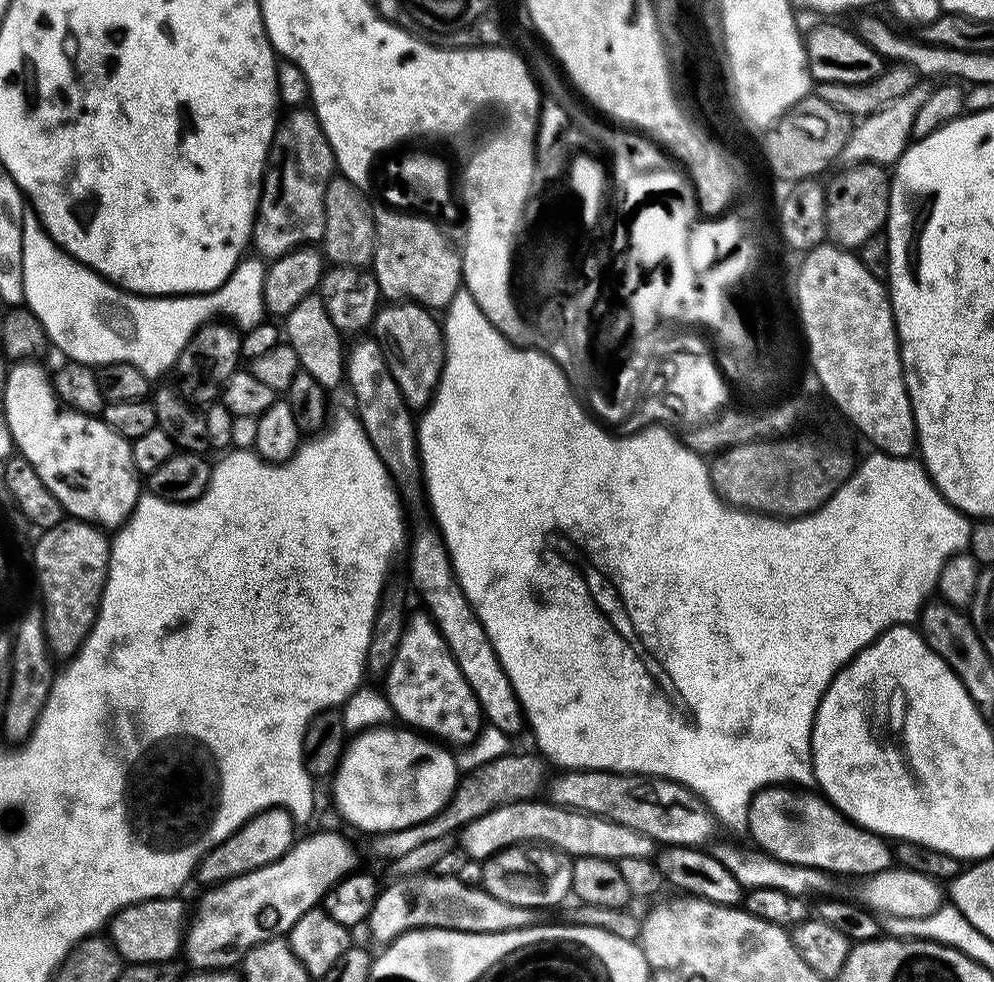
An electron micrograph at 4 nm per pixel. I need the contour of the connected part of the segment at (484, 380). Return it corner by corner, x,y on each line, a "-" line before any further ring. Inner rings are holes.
466,290
458,291
448,304
442,316
442,327
444,329
444,369
440,375
440,381
436,387
436,393
428,407
423,409
418,416
418,427
416,430
416,443
420,446
420,467
422,477
428,482
428,488
433,488
433,503
435,514
439,524
444,524
446,534
452,543
452,556
460,567
460,581
466,588
464,593
475,610
476,616
482,622
502,666
512,683
512,689
520,700
520,706
524,710
527,727
532,728
532,736
536,739
539,755
547,758
553,765
561,764
564,770
573,768
599,768
602,772
634,772
641,776
662,776
666,780
673,780
679,784
685,784
690,791
700,797
704,804
716,817
721,825
724,824
732,832
747,833
748,811
754,794
761,788
773,786
812,786
815,785
816,775
812,769
812,723
816,717
816,711
820,705
822,694
830,686
836,673
852,661
867,644
873,644
887,628
893,628
896,624
907,624
909,626
917,623
920,609
929,603
930,597
936,592
938,574
942,566
951,558
955,552
963,552
969,547
968,539
972,536
973,521
965,513
961,512
955,504
949,502
935,484
932,477
928,475
923,463
919,459
907,456
887,456
879,450
873,451
873,456
868,456
864,461
855,465
854,471
842,487
836,490
821,508
815,508
806,516
793,516
791,518
777,518
772,514
757,514
752,510
733,508
724,503
712,486
712,479
708,473
709,465
696,452
691,452
686,445
676,438
677,433
672,428
667,432
657,431
652,428
643,435
633,436
628,440
608,440
601,435
586,420
582,414
583,403
573,391
568,377
561,365
557,364
551,356
543,351
537,351
525,347
517,347
508,337
494,327
482,314
478,302
-
628,580
628,588
619,588
618,585

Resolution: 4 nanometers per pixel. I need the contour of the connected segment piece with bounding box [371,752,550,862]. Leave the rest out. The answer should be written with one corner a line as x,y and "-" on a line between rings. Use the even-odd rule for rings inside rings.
520,752
517,756
513,754
500,756
497,760
486,762
472,771
465,771
457,779
456,789
448,799
448,805
438,814
434,814
434,818
418,822
414,826
406,826
402,830
373,835
372,852
378,859
391,862
402,858
402,854
431,842
434,838
457,833
470,822
474,822
474,818
490,814
490,810
507,804
522,804
525,800
536,800
543,788
545,791
546,781
549,779
550,771
548,772
547,767
549,768
549,765
539,755
531,756
528,752

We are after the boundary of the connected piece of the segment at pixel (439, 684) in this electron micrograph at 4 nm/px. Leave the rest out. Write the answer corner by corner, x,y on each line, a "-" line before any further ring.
419,611
407,617
396,653
383,673
382,692
401,725
449,745
470,745
482,729
480,703
462,678
462,670
458,670
458,662
454,662
436,623
427,611

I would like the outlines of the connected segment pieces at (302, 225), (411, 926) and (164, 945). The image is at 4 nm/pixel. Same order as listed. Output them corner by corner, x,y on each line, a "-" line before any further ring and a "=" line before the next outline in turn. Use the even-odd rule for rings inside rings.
292,110
276,125
272,145
268,147
268,163
264,165
264,181
260,183
260,205
252,227
251,247
268,262
304,245
316,246
326,230
326,186
337,171
330,142
311,110
=
435,871
414,874
413,876
398,876
391,882
384,884
376,895
374,906
370,910
366,921
366,929
377,940
377,945
389,944
397,940
402,934
419,928
445,928
446,930
458,930
459,932
501,932
502,930
518,930
530,928
537,923
538,912
535,908
523,908
514,906
510,902
502,902
502,898
494,898
485,892
483,887
467,884
456,876
436,876
=
175,895
156,896
152,900
139,900
137,904
126,906
120,912
112,915
106,925
107,939
118,950
121,961
128,964
167,964
177,959
182,952
185,941
186,925
190,920
189,909
184,909
184,904

